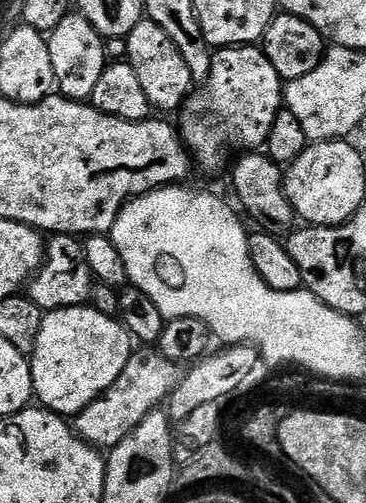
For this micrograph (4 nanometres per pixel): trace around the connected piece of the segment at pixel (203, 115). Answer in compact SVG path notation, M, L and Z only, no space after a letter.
M254 45L219 48L211 56L210 76L201 89L202 93L191 96L180 109L182 144L197 168L198 165L202 169L220 168L226 161L226 152L245 141L265 146L272 123L284 105L284 82L261 48Z

